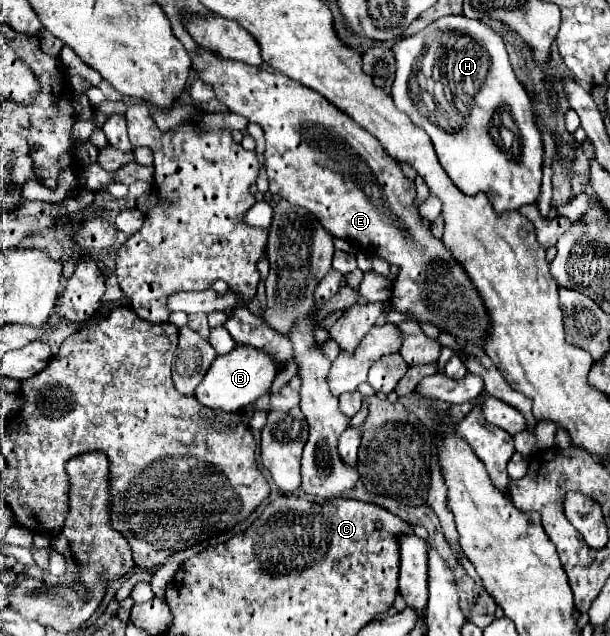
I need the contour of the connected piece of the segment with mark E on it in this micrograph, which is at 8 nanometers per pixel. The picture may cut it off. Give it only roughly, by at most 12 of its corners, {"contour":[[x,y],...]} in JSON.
{"contour":[[192,68],[264,130],[274,196],[400,266],[392,308],[488,316],[370,132],[278,72]]}

